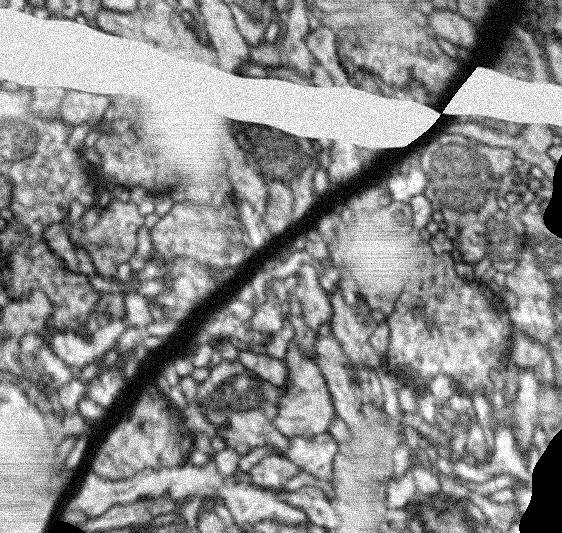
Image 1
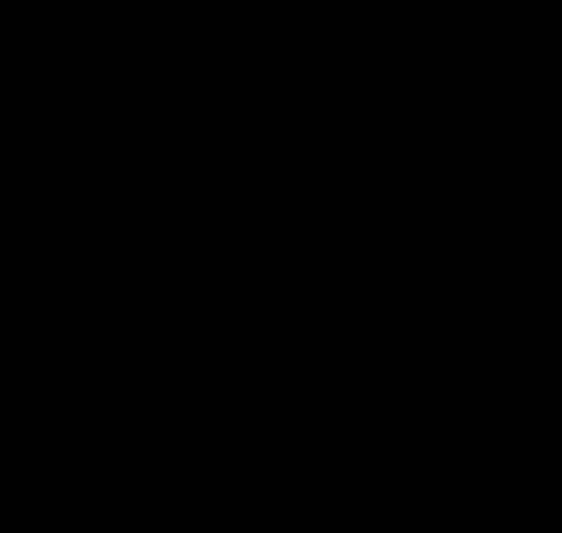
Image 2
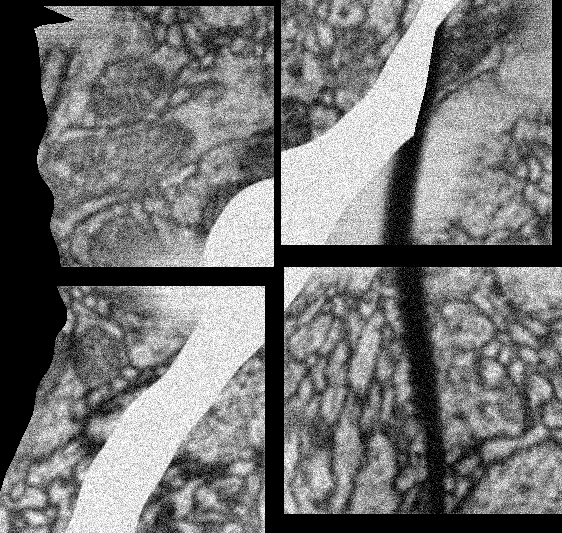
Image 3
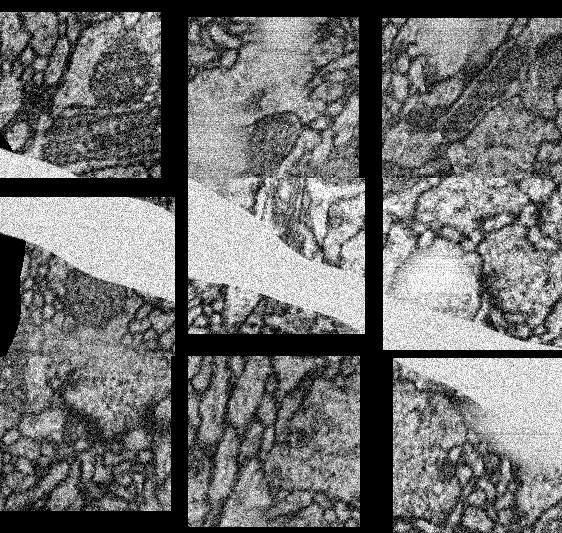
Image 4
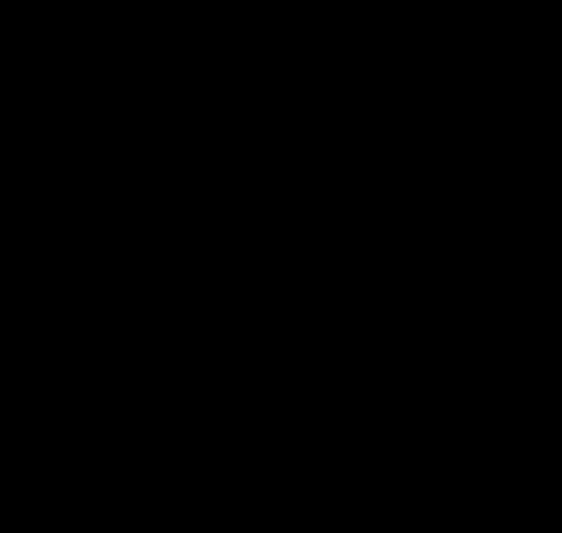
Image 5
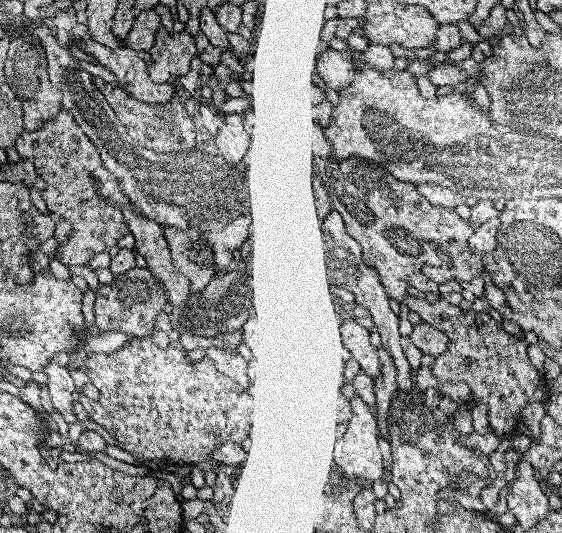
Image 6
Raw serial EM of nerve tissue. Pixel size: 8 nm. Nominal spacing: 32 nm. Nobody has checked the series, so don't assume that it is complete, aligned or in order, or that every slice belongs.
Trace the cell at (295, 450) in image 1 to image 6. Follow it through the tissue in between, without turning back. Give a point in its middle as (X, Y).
(364, 509)

